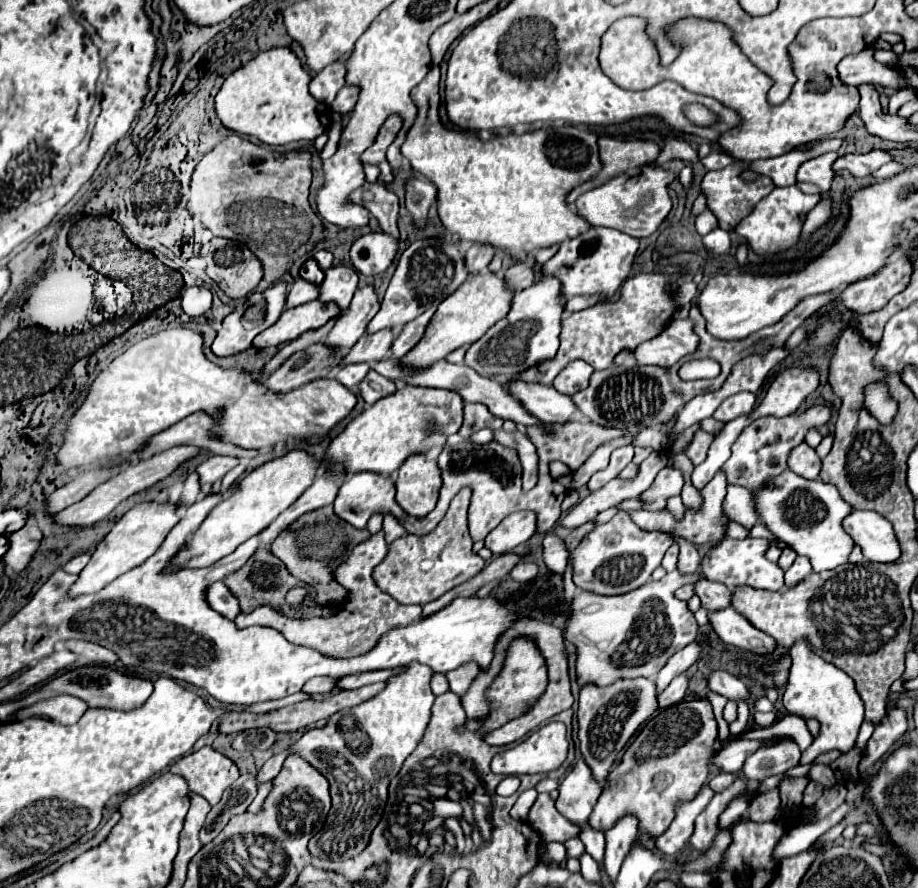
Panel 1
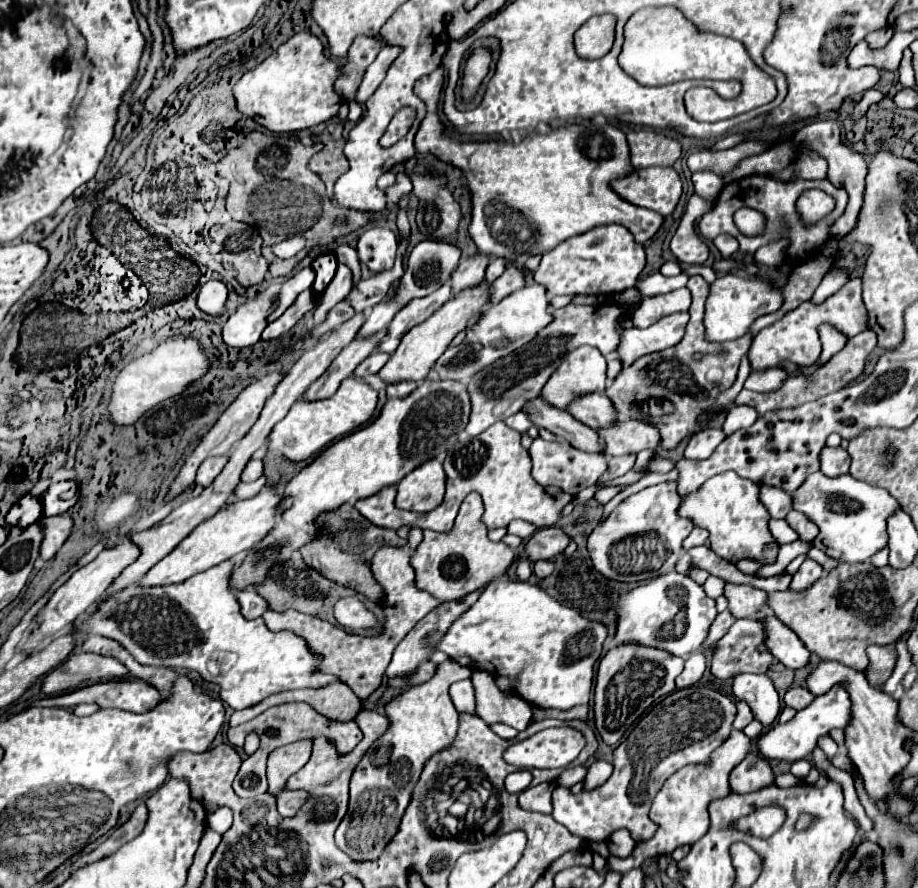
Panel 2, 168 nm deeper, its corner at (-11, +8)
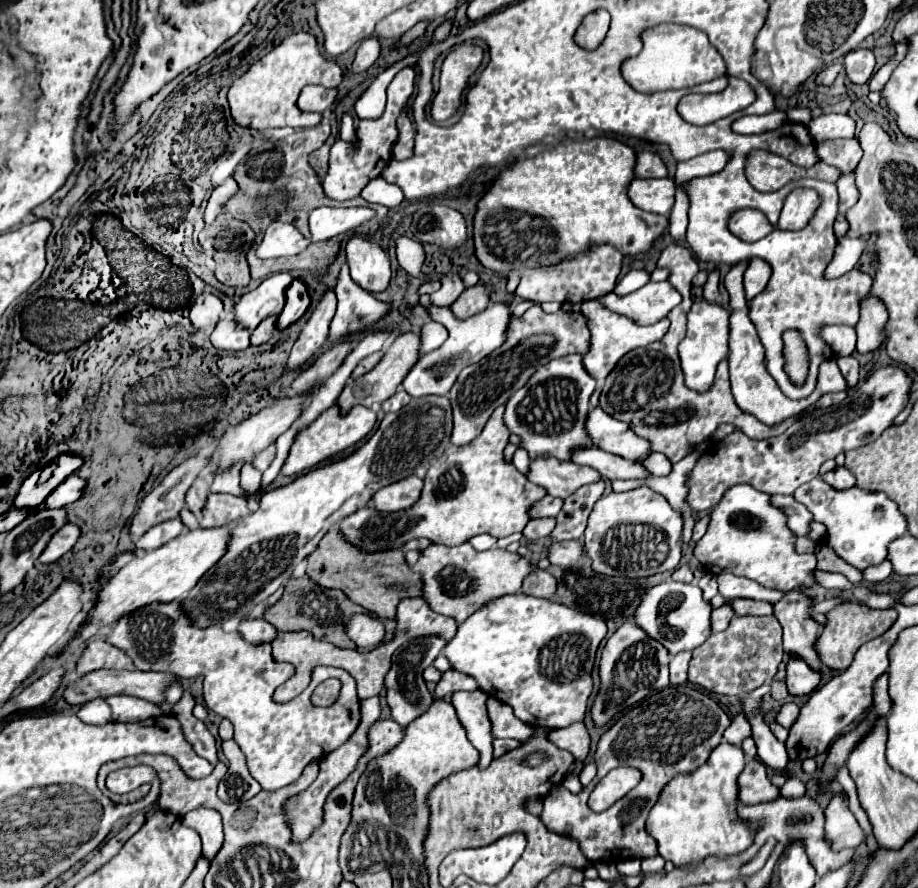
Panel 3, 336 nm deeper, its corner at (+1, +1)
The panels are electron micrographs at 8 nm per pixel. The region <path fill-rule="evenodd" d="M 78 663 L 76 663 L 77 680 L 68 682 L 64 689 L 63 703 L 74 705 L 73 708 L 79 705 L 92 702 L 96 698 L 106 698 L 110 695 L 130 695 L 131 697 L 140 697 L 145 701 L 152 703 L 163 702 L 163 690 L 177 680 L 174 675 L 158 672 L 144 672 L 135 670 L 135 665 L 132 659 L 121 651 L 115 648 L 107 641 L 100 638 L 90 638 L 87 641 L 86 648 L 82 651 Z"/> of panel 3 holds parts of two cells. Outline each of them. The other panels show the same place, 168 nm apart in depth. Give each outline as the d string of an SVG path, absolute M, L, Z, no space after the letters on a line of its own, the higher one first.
M100 638L88 639L86 648L79 658L75 671L77 678L97 669L127 670L130 672L135 670L132 659L124 651L113 647L106 640Z
M97 669L81 675L75 682L68 682L63 692L63 703L70 703L70 705L74 705L73 708L76 708L79 705L92 702L96 698L106 698L110 695L123 694L130 695L131 697L140 697L140 699L145 699L145 701L158 704L164 701L163 690L175 680L177 678L174 675L167 673Z

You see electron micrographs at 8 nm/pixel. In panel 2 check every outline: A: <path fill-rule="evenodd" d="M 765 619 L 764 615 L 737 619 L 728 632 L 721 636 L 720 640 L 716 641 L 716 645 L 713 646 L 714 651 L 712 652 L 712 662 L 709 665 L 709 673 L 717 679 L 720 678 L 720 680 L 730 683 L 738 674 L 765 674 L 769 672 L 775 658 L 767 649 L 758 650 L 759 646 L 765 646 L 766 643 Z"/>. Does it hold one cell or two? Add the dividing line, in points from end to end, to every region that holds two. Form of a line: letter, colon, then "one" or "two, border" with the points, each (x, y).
A: one

